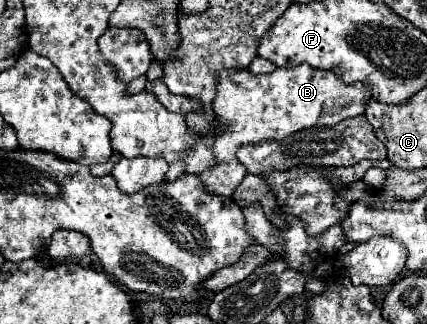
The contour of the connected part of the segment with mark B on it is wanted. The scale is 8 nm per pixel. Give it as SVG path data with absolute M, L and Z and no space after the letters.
M298 65L292 69L276 69L272 73L264 73L264 75L252 75L248 69L240 69L240 71L220 71L218 79L216 79L216 99L212 101L214 113L220 117L220 133L214 135L214 155L218 161L216 167L200 173L198 177L204 181L204 185L208 187L210 193L214 195L222 195L222 197L230 197L234 193L234 189L240 185L240 181L246 175L244 165L238 163L236 159L236 149L244 143L260 143L266 137L276 137L276 139L284 139L300 129L308 129L312 125L336 125L342 119L348 117L356 117L360 113L366 111L368 101L372 99L372 93L368 91L368 87L364 87L364 83L354 83L354 85L346 85L338 75L334 75L332 71L324 71L324 69L312 69L310 65Z

